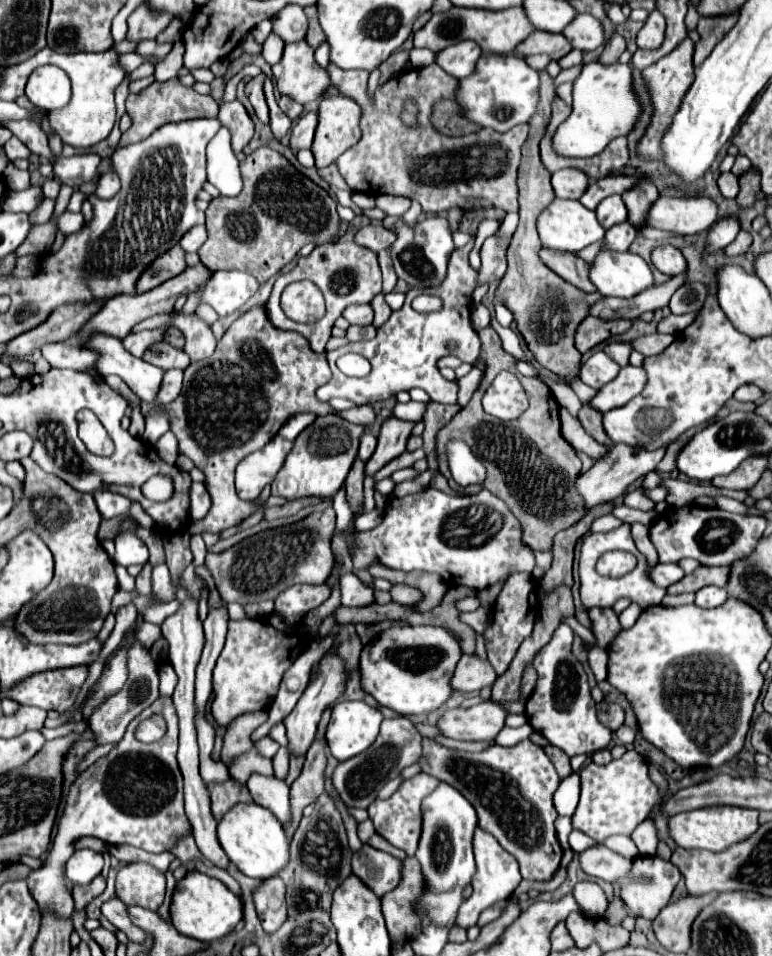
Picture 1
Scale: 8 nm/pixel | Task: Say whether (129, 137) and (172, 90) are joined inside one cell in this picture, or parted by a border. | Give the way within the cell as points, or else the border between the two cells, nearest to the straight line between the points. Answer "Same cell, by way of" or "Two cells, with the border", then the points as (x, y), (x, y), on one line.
Same cell, by way of (153, 115)

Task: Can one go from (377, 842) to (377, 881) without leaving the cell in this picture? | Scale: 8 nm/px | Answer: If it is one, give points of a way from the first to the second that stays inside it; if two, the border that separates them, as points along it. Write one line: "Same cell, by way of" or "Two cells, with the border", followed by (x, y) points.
Two cells, with the border (369, 844), (372, 847), (374, 847), (374, 849), (385, 851), (386, 853), (389, 853), (390, 855), (393, 855), (394, 857), (403, 860)

